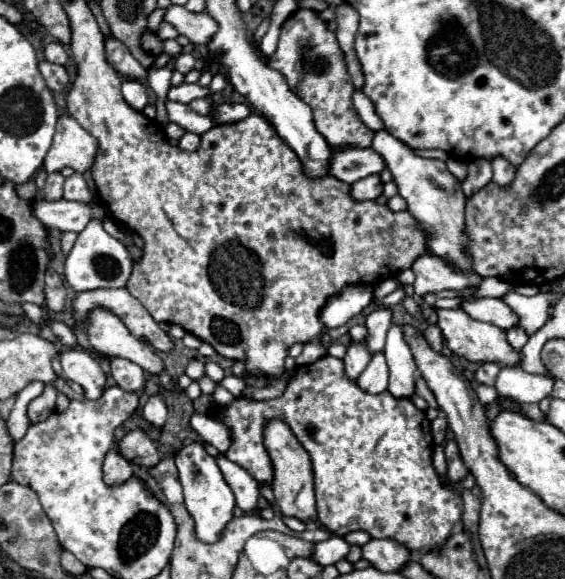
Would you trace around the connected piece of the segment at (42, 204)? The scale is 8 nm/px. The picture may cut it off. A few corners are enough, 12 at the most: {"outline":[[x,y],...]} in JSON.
{"outline":[[37,197],[33,215],[47,229],[83,231],[105,219],[99,203]]}

